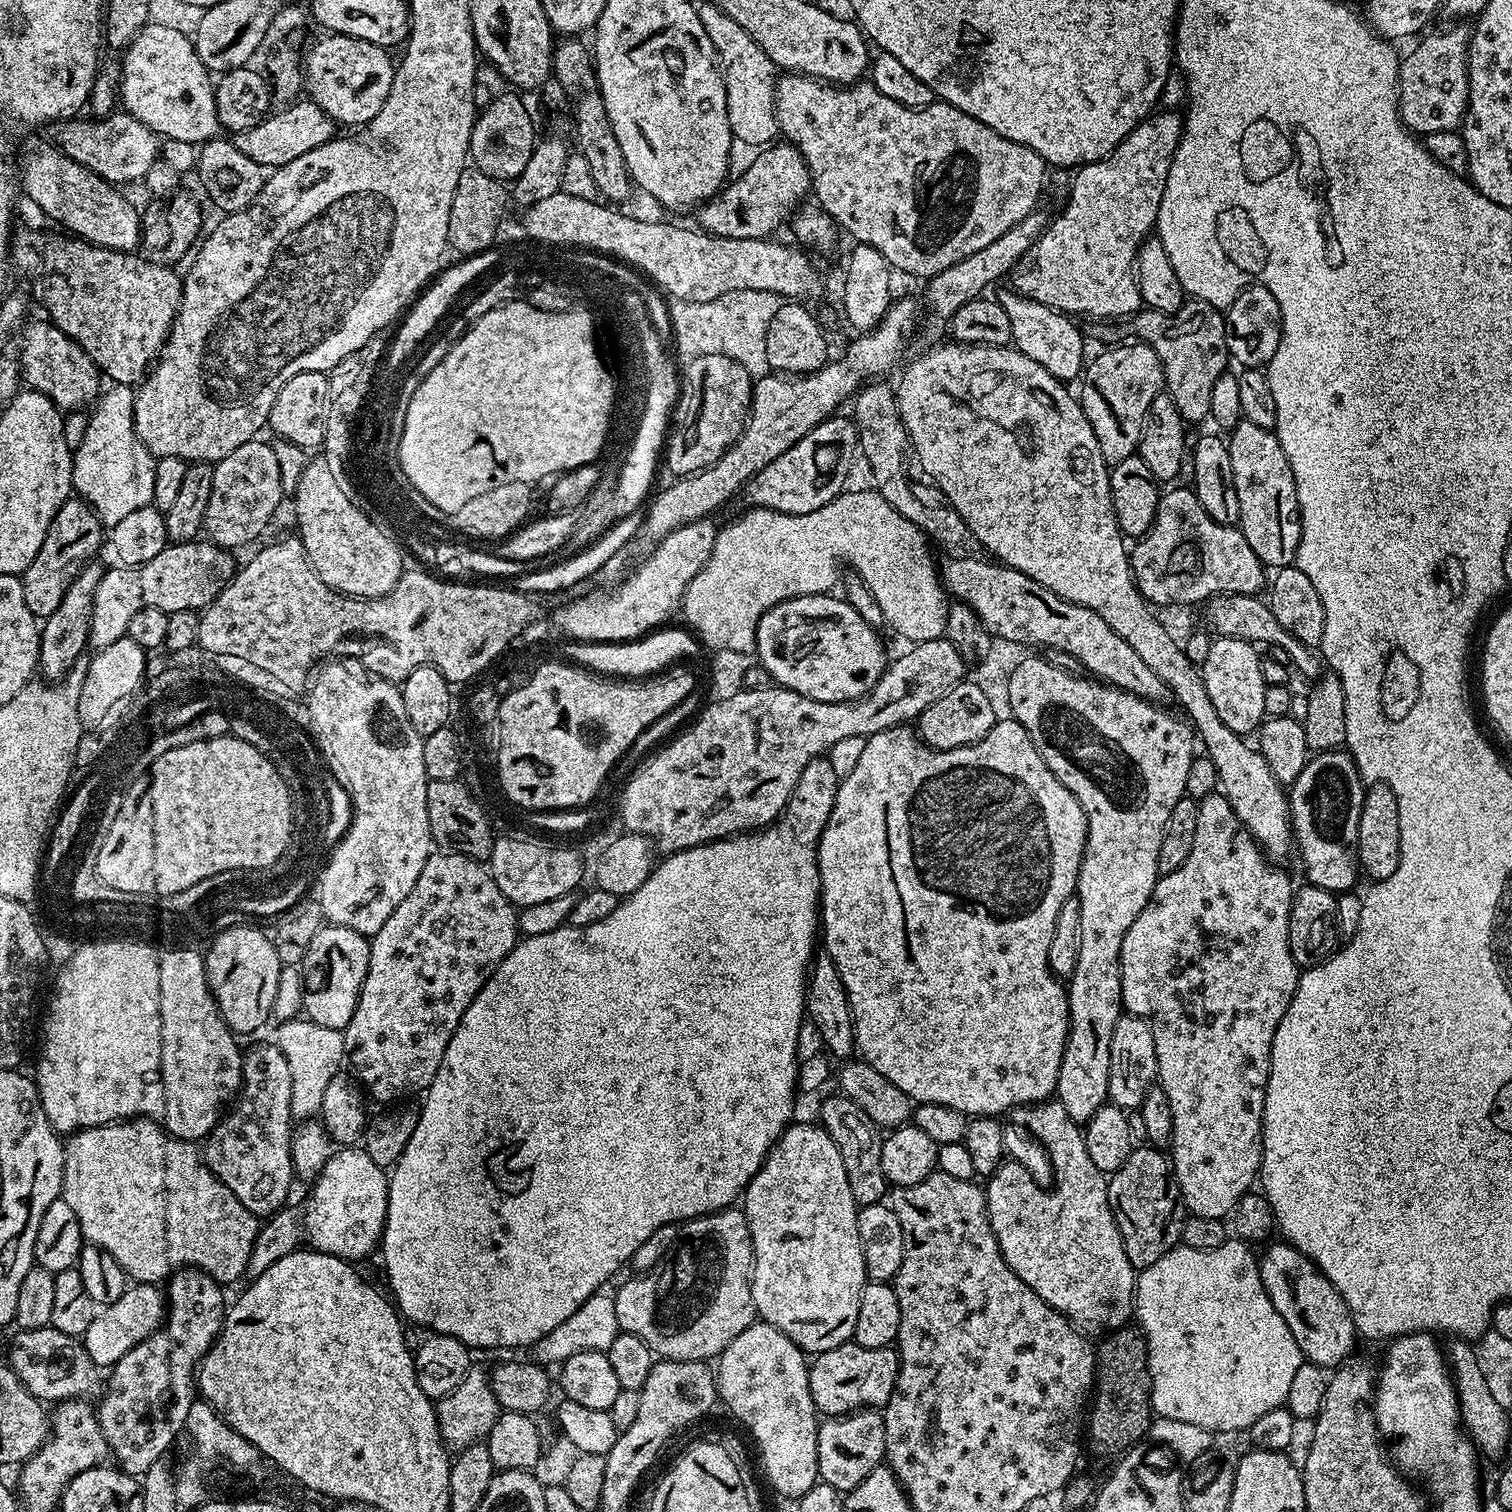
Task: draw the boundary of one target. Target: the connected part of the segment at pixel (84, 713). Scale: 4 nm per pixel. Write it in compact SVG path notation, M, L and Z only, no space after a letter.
M122 635L114 642L95 649L91 653L89 669L78 695L78 722L81 729L99 729L110 714L114 702L133 695L132 691L146 680L146 650L134 642L134 638Z

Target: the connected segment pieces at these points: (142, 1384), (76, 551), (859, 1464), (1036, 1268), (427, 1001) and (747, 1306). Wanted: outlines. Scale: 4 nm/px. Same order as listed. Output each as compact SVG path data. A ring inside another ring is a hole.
M184 1270L175 1273L169 1279L168 1285L170 1286L166 1288L167 1313L165 1320L157 1331L147 1337L150 1346L146 1350L146 1360L154 1358L158 1362L158 1366L142 1366L142 1345L140 1344L137 1344L127 1353L120 1354L117 1357L118 1362L110 1374L108 1389L106 1390L109 1395L122 1400L118 1406L122 1416L112 1426L112 1430L106 1424L98 1424L99 1433L108 1442L108 1448L111 1449L113 1459L117 1463L122 1459L120 1446L124 1443L138 1446L138 1452L142 1452L142 1450L144 1452L156 1452L156 1454L148 1456L148 1458L152 1458L152 1462L146 1462L146 1460L130 1462L138 1468L140 1476L149 1473L166 1454L164 1444L158 1444L158 1442L166 1442L164 1438L162 1440L158 1440L158 1438L150 1440L148 1430L144 1430L144 1420L140 1420L142 1430L138 1430L134 1424L136 1414L144 1412L144 1388L146 1388L148 1398L150 1396L156 1398L158 1394L162 1394L166 1390L166 1386L172 1384L174 1394L169 1398L170 1412L167 1416L167 1425L181 1427L191 1408L188 1399L194 1396L196 1367L206 1357L212 1345L215 1344L220 1329L223 1327L223 1320L220 1319L220 1308L226 1303L226 1300L222 1296L221 1285L211 1276L196 1270ZM136 1368L142 1374L142 1378L136 1378Z
M69 498L54 514L50 530L28 569L22 573L26 606L38 618L47 618L55 614L67 588L86 564L93 559L92 551L100 542L102 525L89 504L79 498Z
M857 1410L839 1418L825 1419L819 1425L816 1437L819 1479L843 1494L853 1492L872 1471L881 1467L885 1459L884 1418L876 1410Z
M1052 1098L1043 1106L1029 1107L1024 1114L1025 1129L1029 1133L1038 1132L1044 1138L1043 1142L1046 1142L1045 1148L1050 1148L1050 1154L1046 1157L1047 1167L1050 1170L1058 1170L1060 1180L1062 1180L1060 1184L1066 1186L1068 1198L1074 1200L1072 1222L1070 1222L1070 1228L1066 1234L1078 1234L1078 1214L1080 1214L1080 1244L1078 1246L1082 1246L1082 1248L1076 1248L1076 1244L1072 1248L1072 1242L1070 1242L1070 1250L1066 1250L1066 1248L1060 1248L1060 1250L1058 1248L1044 1248L1042 1250L1040 1244L1048 1244L1048 1242L1040 1242L1042 1238L1036 1238L1036 1234L1032 1234L1032 1232L1024 1236L1026 1226L1018 1222L1020 1214L1016 1214L1010 1200L1006 1200L1004 1196L1000 1198L1000 1190L994 1190L994 1186L986 1186L988 1221L992 1224L992 1233L996 1235L996 1241L1001 1254L1004 1256L1004 1261L1015 1270L1022 1282L1026 1282L1026 1286L1035 1290L1051 1308L1067 1316L1069 1321L1081 1320L1084 1324L1101 1324L1104 1330L1115 1330L1127 1325L1134 1316L1134 1297L1138 1272L1130 1262L1130 1258L1126 1258L1124 1239L1120 1237L1116 1220L1113 1218L1108 1205L1108 1180L1105 1173L1100 1172L1098 1166L1094 1166L1094 1162L1090 1162L1090 1154L1084 1146L1081 1125L1072 1120L1070 1114L1066 1114L1059 1099Z
M456 850L433 851L422 866L422 874L418 874L418 882L414 882L414 890L390 914L386 926L371 937L368 973L360 988L358 1006L354 1018L342 1029L347 1063L352 1063L355 1079L366 1092L368 1087L369 1097L400 1100L431 1086L442 1054L446 1054L446 1046L470 1002L518 943L517 909L498 890L491 871L480 864ZM460 920L472 920L472 928L460 928Z
M732 1232L728 1236L728 1248L732 1248L732 1256L728 1256L728 1276L724 1276L724 1288L720 1288L720 1296L716 1296L716 1304L712 1304L712 1312L692 1328L692 1332L684 1332L684 1336L672 1336L672 1340L664 1340L664 1344L655 1344L652 1351L657 1357L669 1360L703 1360L705 1362L719 1357L742 1330L746 1330L757 1319L756 1307L752 1301L752 1235L750 1232Z

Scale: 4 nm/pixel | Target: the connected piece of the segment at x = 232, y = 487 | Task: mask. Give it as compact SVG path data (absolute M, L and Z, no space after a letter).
M253 438L215 463L212 471L210 502L207 503L203 529L206 534L208 532L207 537L217 547L229 550L228 548L240 546L263 530L281 498L284 498L280 461L279 454L277 455L270 445L260 441L260 438Z

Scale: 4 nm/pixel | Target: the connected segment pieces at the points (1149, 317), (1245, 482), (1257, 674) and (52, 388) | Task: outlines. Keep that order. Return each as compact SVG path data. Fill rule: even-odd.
M1188 298L1174 313L1140 310L1131 321L1143 343L1152 347L1152 352L1159 360L1162 369L1162 381L1167 395L1172 397L1178 414L1189 425L1199 420L1208 420L1210 416L1210 394L1214 382L1225 375L1228 354L1228 334L1226 320L1216 308L1211 308L1204 298Z
M1241 419L1235 428L1231 429L1227 437L1228 453L1232 463L1232 485L1238 494L1238 514L1240 515L1238 527L1240 533L1250 542L1250 550L1258 554L1265 569L1279 570L1287 568L1295 561L1297 537L1294 529L1288 525L1288 519L1296 516L1298 509L1296 506L1296 483L1294 474L1290 470L1290 462L1278 442L1275 431L1254 426L1254 422Z
M1221 635L1211 641L1209 653L1202 663L1204 670L1202 692L1213 704L1218 718L1230 731L1237 734L1255 733L1266 716L1263 708L1263 692L1266 685L1260 669L1262 656L1255 650L1257 649L1245 640Z
M47 323L38 325L24 340L24 349L21 350L20 356L18 355L23 375L27 381L29 378L33 387L45 392L57 408L87 409L101 395L101 369L76 345L75 340L71 340L55 323Z

